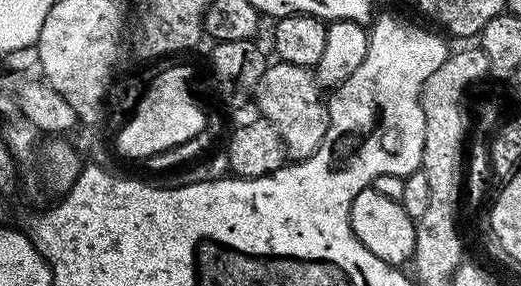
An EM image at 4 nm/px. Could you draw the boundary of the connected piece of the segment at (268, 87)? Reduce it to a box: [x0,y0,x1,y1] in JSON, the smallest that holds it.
[255,61,329,161]

